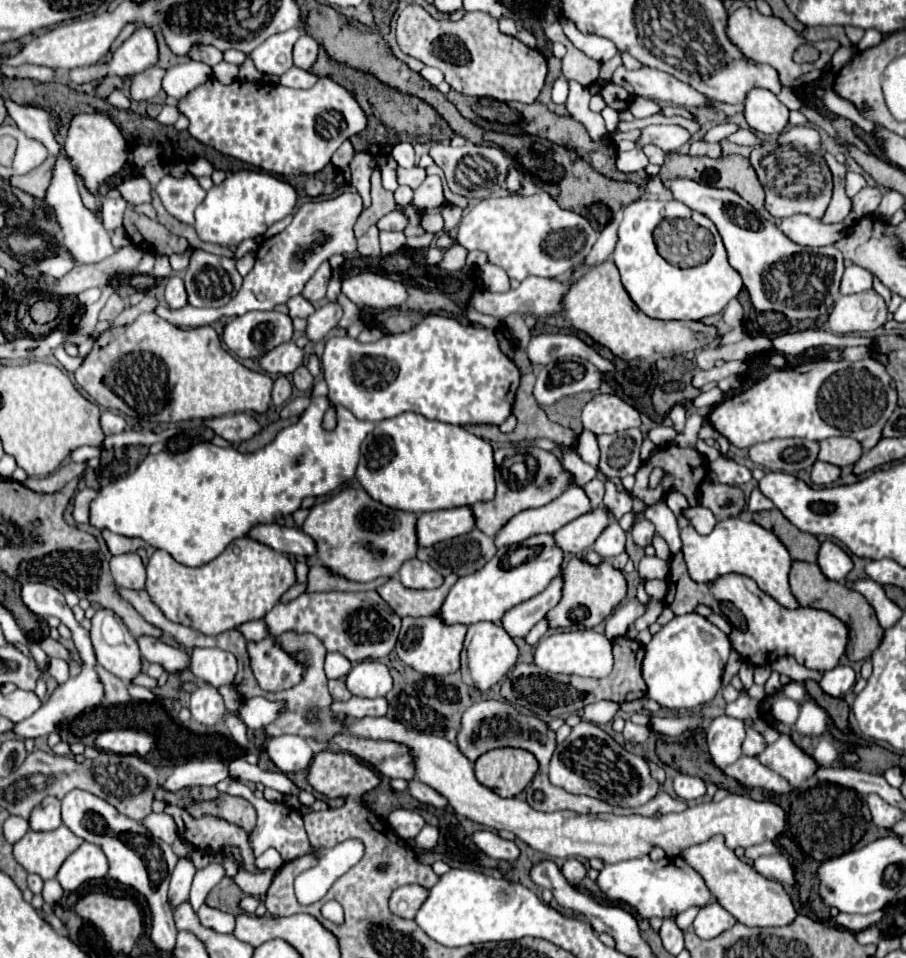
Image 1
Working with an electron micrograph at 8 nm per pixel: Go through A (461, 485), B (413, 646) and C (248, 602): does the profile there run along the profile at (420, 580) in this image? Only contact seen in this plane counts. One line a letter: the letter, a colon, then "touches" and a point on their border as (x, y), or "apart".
A: apart
B: apart
C: apart

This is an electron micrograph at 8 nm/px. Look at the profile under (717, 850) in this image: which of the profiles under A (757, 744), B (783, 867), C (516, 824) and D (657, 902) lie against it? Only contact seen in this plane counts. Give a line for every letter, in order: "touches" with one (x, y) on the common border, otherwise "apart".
A: apart
B: touches (763, 875)
C: touches (707, 840)
D: touches (699, 875)

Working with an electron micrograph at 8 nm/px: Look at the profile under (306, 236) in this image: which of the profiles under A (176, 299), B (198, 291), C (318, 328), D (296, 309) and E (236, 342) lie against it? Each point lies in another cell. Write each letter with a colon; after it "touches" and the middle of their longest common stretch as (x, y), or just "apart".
A: touches (173, 308)
B: touches (222, 305)
C: apart
D: touches (291, 297)
E: touches (250, 311)

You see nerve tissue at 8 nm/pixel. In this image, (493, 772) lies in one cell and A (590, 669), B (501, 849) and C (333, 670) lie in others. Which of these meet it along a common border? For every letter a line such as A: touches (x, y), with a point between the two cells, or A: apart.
A: apart
B: apart
C: apart

